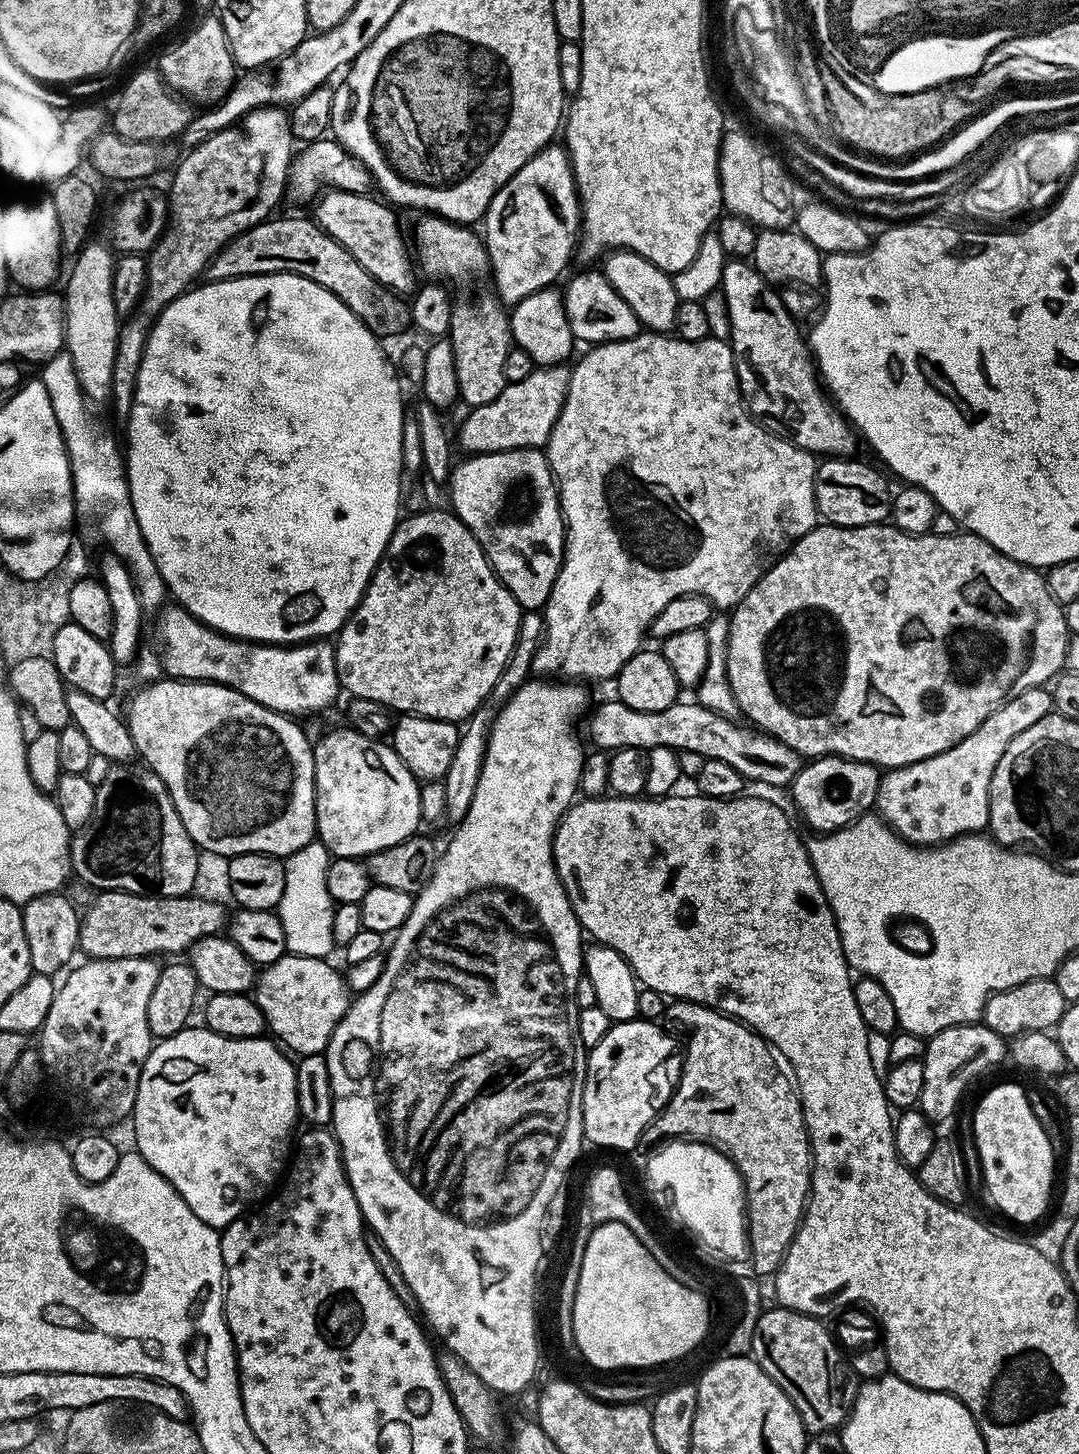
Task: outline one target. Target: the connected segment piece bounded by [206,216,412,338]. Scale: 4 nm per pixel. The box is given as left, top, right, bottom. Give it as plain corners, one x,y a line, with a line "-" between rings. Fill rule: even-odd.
284,216
281,220
269,218
262,224
255,224
253,228
248,228
240,236
233,238
222,251
212,259
206,273
209,281
230,280
234,276
269,276
279,272
289,272
298,274
302,278
310,278
310,282
318,282
330,294
334,294
344,305
354,313
362,323
371,330
378,338
384,336
400,336
404,331
409,331
412,323
412,313
407,299
401,298
392,289
384,287
371,276
364,267
326,230
322,230
315,219
304,216

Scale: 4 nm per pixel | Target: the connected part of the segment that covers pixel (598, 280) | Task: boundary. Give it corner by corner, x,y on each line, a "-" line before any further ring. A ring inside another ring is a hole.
603,271
578,273
569,282
568,289
563,289
562,295
572,334
577,341
589,340
587,343
595,346
607,344
609,340
629,340
642,331
641,322
634,310
626,306
618,290
614,290
612,283
604,277

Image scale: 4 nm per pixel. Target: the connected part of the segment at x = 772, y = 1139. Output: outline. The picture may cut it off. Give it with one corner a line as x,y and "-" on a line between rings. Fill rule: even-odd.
672,1000
664,1009
662,1017
667,1031
682,1038
682,1044
688,1049
684,1052
684,1069
680,1072
680,1080
675,1085
672,1097
668,1099
659,1116
649,1124
644,1131
643,1139
653,1140
653,1145
660,1146
670,1144
670,1138
696,1138
698,1134
714,1134
714,1144
724,1150
730,1158
730,1163
738,1170
741,1180
744,1182
744,1199
746,1201
746,1223
748,1225
748,1251
750,1253
751,1271
757,1277
764,1274
776,1273
780,1268
780,1263
784,1261
784,1254
788,1251
790,1242
796,1236
796,1230
800,1226
800,1221
804,1219
804,1210
808,1203
808,1193
812,1182
812,1149
808,1142
808,1127
804,1125
804,1111
800,1105
800,1097
794,1087
793,1081
786,1075
785,1069
776,1065
778,1056
770,1047
768,1041
764,1040
756,1032
752,1031
747,1024
725,1016
722,1012
717,1012
715,1008
707,1008
705,1004
695,1004
689,1000

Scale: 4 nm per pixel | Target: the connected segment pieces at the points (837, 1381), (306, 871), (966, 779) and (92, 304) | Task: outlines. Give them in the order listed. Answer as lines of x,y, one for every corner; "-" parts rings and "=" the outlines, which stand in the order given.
769,1307
758,1318
750,1351
763,1372
794,1402
805,1429
812,1434
836,1432
848,1419
858,1391
849,1361
820,1323
804,1312
=
313,842
287,857
284,865
286,886
282,901
282,919
288,935
289,949
299,949
296,947
301,944
304,947
301,949
306,950
307,955
321,958
331,957
331,952
337,947
332,929
336,909
328,889
329,863
328,847
325,844
=
1047,687
1022,690
1007,700
1001,708
994,710
994,714
990,714
990,718
986,718
986,722
982,722
982,726
978,726
974,734
950,746
950,750
934,754
934,758
926,758
910,766
887,769
880,777
880,789
876,795
876,808
884,823
889,825
897,836
917,846
935,846
955,840
958,836
976,834
987,829
988,787
1002,754
1006,754
1006,746
1010,746
1010,742
1014,742
1014,738
1022,734
1022,730
1030,730
1034,722
1038,722
1052,711
1052,693
=
89,242
80,249
75,257
76,265
68,276
68,289
62,292
66,351
74,362
80,388
93,405
107,405
112,399
114,358
122,327
121,317
116,315
112,293
117,257
113,249
104,244

